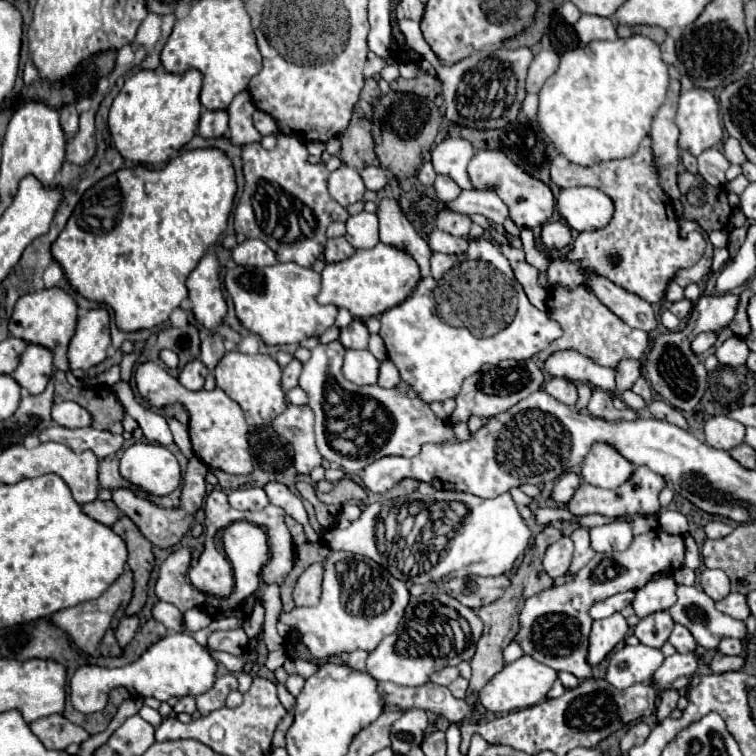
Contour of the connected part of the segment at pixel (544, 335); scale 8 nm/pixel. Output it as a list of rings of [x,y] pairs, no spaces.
[[[477,238],[469,242],[465,260],[483,260],[495,266],[511,286],[515,286],[515,318],[511,318],[511,326],[499,330],[499,334],[491,338],[475,338],[469,330],[455,330],[439,320],[435,312],[433,288],[441,280],[441,276],[461,262],[459,256],[449,254],[433,254],[431,256],[431,276],[421,278],[415,290],[397,306],[389,308],[381,314],[381,332],[379,336],[385,340],[387,358],[397,366],[401,380],[409,384],[423,402],[445,402],[455,398],[461,390],[461,382],[475,374],[485,364],[497,364],[501,360],[529,360],[531,356],[545,350],[553,340],[559,338],[561,328],[557,322],[549,318],[547,312],[537,310],[527,300],[521,284],[515,280],[507,258],[501,254],[499,246],[491,244],[485,238]]]

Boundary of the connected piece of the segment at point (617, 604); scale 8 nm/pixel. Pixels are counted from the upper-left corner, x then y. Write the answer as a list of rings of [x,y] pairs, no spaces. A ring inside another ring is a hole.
[[[621,592],[621,594],[609,596],[605,600],[599,600],[589,608],[589,616],[597,620],[597,618],[607,618],[615,612],[621,612],[627,604],[631,604],[633,596],[635,596],[635,592]]]

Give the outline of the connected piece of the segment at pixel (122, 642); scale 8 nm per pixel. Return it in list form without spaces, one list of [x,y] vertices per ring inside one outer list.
[[[125,616],[125,618],[121,618],[121,622],[119,622],[117,630],[115,630],[115,638],[117,638],[117,644],[121,648],[127,646],[133,640],[137,626],[139,626],[139,618],[137,616],[129,616],[129,618]]]

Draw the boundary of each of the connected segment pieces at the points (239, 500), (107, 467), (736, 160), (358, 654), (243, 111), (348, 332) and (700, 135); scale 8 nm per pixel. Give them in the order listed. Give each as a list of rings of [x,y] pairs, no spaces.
[[[241,488],[229,492],[229,504],[237,510],[263,510],[267,506],[267,496],[261,488]]]
[[[117,456],[103,458],[99,462],[99,484],[101,484],[101,488],[107,488],[107,490],[127,488],[127,482],[123,482],[123,478],[119,476],[119,460],[117,460]]]
[[[727,138],[723,144],[723,156],[731,162],[731,164],[743,164],[745,162],[745,154],[741,152],[739,142],[735,142],[735,138]]]
[[[355,650],[355,652],[347,654],[347,656],[343,656],[345,664],[347,664],[351,670],[359,670],[359,672],[365,670],[365,658],[367,658],[367,652],[365,652],[365,650]]]
[[[243,90],[243,94],[235,96],[235,102],[231,102],[227,112],[229,112],[229,134],[227,134],[227,138],[235,146],[247,146],[253,142],[261,142],[263,136],[259,134],[259,130],[253,126],[253,120],[251,120],[255,106],[253,106],[247,90]]]
[[[355,318],[349,326],[341,328],[339,342],[343,344],[345,350],[365,350],[367,342],[369,342],[369,332],[367,332],[367,326],[363,324],[363,320]]]
[[[693,88],[689,92],[681,92],[675,124],[681,130],[679,148],[693,156],[699,156],[723,138],[719,106],[709,90]]]

